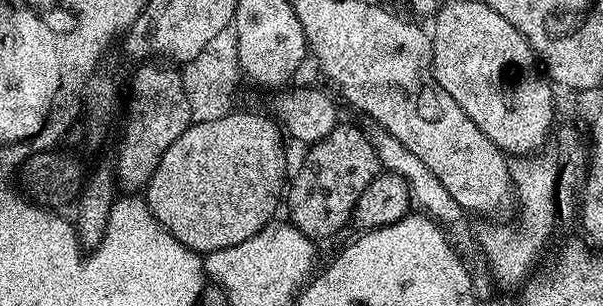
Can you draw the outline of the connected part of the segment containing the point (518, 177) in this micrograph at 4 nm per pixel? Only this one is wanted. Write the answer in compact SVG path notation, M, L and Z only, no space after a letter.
M519 156L510 163L511 184L514 197L517 199L519 210L519 223L516 226L495 226L499 224L483 224L487 226L478 227L477 239L494 281L501 287L515 286L519 288L528 279L527 269L535 262L535 257L543 250L543 245L547 242L547 237L551 234L551 229L557 226L557 207L555 205L555 181L559 179L560 163L551 158L539 158L543 156Z

